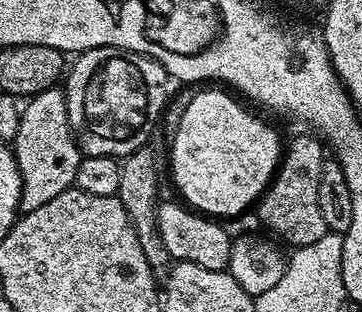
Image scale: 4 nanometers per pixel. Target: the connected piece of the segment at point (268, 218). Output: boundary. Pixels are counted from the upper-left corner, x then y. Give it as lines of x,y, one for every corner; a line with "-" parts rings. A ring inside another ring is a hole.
305,133
298,135
290,144
285,144
284,154
280,159
280,166
274,173
270,186
262,192
257,200
258,219
271,231
275,240
283,239
290,246
290,249
297,249
304,245
312,245
312,241
320,241
328,232
324,225
324,216
320,213
320,205
316,202
316,185
320,185
320,165
324,158
324,143
317,134

